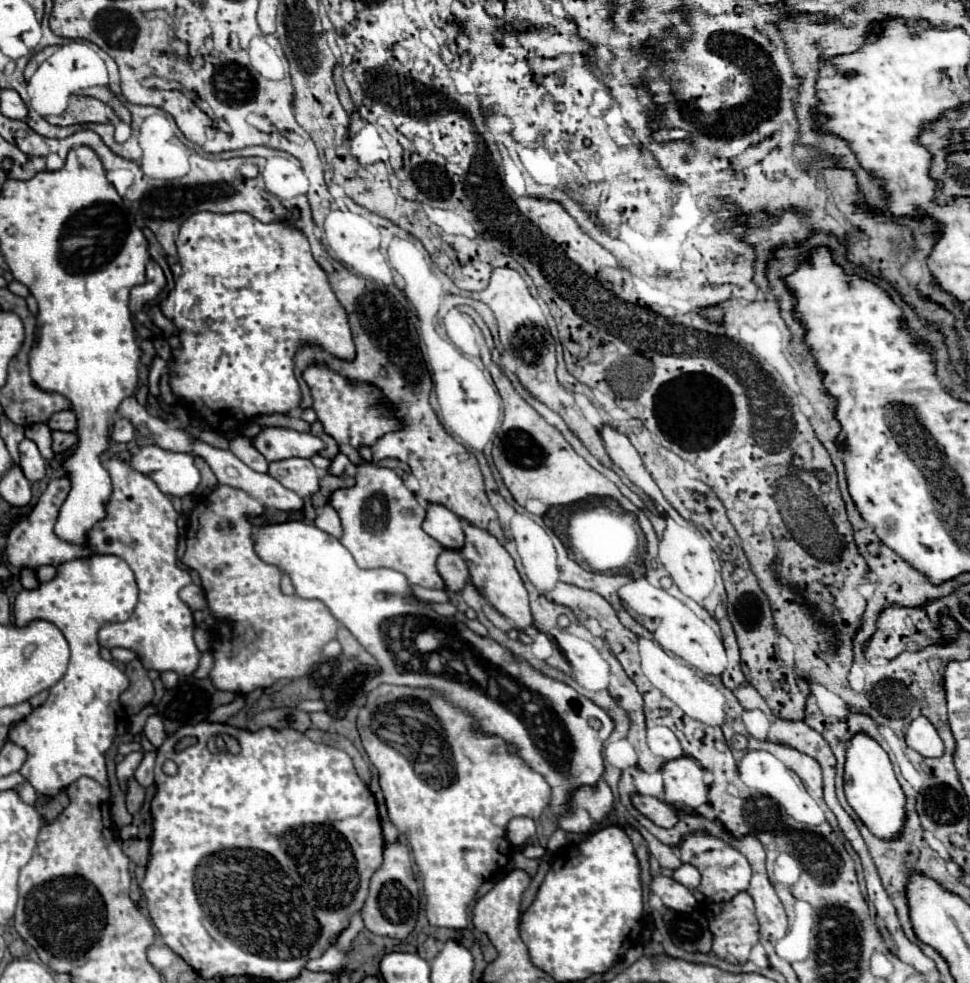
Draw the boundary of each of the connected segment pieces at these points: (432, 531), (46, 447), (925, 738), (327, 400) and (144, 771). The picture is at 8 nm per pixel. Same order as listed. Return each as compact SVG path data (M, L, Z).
M439 504L429 506L427 518L423 522L423 530L447 550L461 550L465 544L461 518L455 516L445 506L439 506Z
M35 424L35 426L29 426L25 428L25 436L31 438L37 446L39 446L39 452L43 454L45 460L53 460L53 450L51 450L51 428L47 424Z
M919 716L911 722L907 744L909 744L909 748L917 750L925 758L939 757L935 750L943 750L943 740L939 738L935 726L925 716Z
M311 366L303 374L305 382L311 388L313 394L313 410L317 412L319 422L325 426L325 432L333 436L341 448L341 452L353 462L361 464L361 456L357 452L359 446L371 446L375 440L391 430L401 428L401 420L387 418L379 410L379 402L383 402L383 396L379 390L371 384L351 384L347 378L331 372L325 366Z
M147 752L145 758L143 758L143 762L139 764L139 768L135 770L135 780L143 788L147 788L147 786L151 786L155 782L153 780L153 768L155 768L155 752Z

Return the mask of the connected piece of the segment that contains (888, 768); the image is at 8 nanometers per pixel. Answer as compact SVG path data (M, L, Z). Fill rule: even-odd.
M857 734L849 740L845 762L845 794L855 814L863 820L873 836L881 840L899 838L899 834L903 832L903 822L907 820L905 794L901 784L897 782L887 752L865 734Z

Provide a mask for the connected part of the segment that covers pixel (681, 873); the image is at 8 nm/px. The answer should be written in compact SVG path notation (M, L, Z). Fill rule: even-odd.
M691 864L679 866L679 868L673 872L673 878L675 878L677 882L681 882L683 886L687 886L689 890L695 890L695 888L699 886L699 882L701 882L699 870L695 870L695 866L691 866Z

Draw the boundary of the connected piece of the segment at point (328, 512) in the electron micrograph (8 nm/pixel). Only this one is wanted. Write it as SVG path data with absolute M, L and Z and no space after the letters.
M323 506L323 508L317 508L317 520L315 520L315 526L325 530L327 534L335 536L335 538L341 538L343 534L343 528L341 528L341 520L339 520L339 514L335 512L333 506Z

